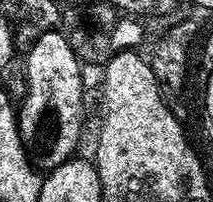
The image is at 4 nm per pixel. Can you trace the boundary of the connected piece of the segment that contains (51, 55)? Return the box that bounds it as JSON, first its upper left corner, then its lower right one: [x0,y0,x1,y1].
[18,29,84,172]

